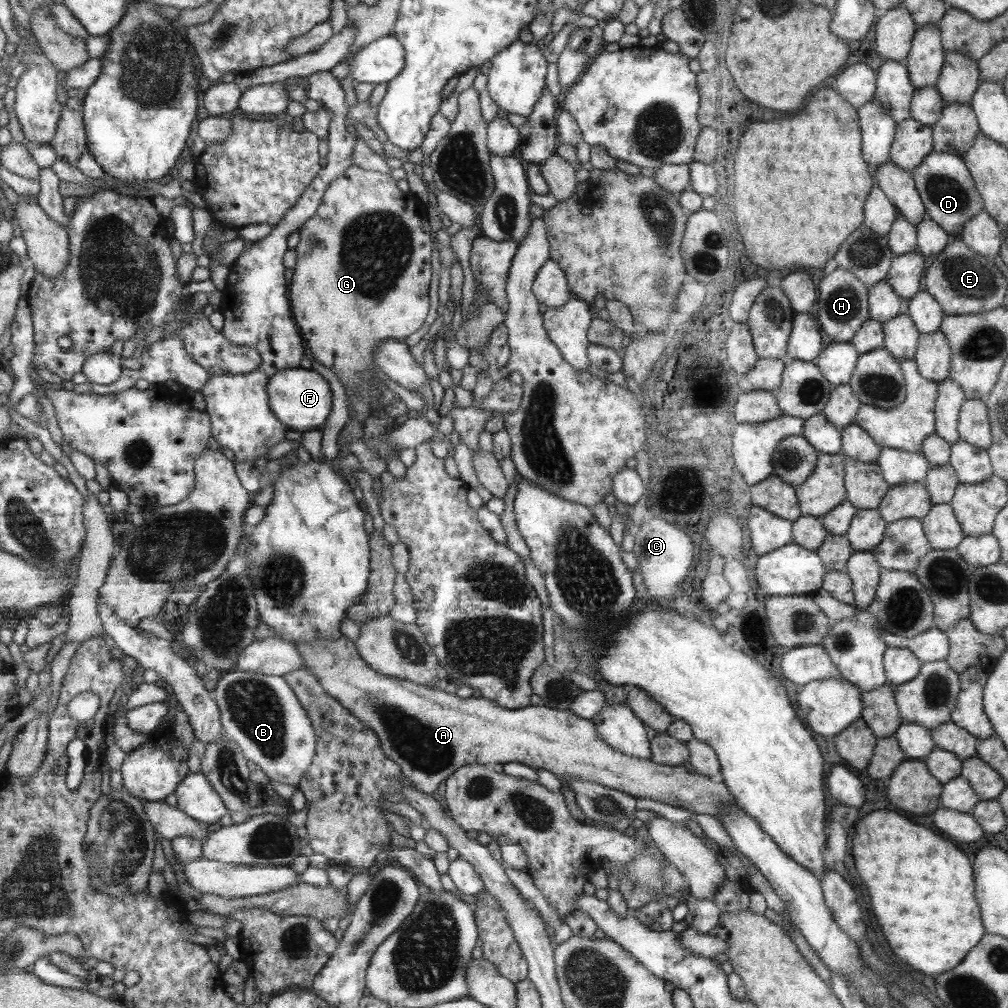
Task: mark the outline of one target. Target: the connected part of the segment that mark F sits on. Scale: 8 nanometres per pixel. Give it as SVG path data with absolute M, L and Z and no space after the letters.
M303 367L282 369L269 378L269 407L277 415L280 423L290 430L306 433L308 430L320 429L320 424L328 420L332 408L332 393L329 381L312 369Z

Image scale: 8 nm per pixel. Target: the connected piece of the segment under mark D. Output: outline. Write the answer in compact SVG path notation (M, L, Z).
M934 151L912 172L916 187L924 200L927 216L950 234L960 234L966 224L985 208L976 182L962 156Z

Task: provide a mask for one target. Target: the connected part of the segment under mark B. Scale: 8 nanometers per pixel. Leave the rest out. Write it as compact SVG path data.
M242 670L222 674L212 692L221 713L225 736L236 741L247 760L256 763L270 780L297 786L317 754L317 734L305 707L283 676Z

